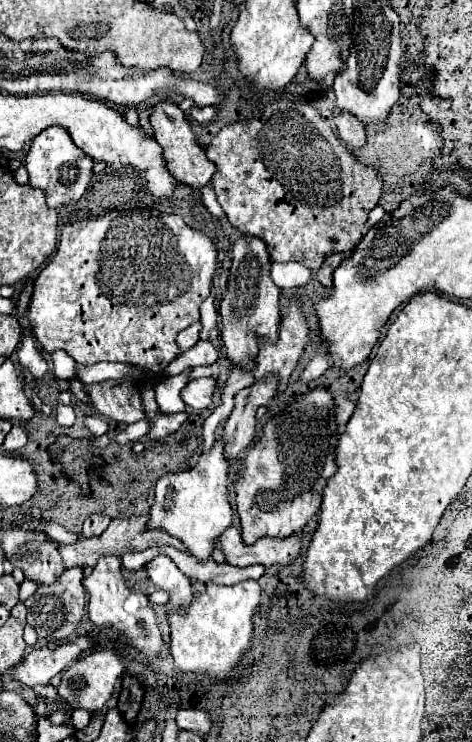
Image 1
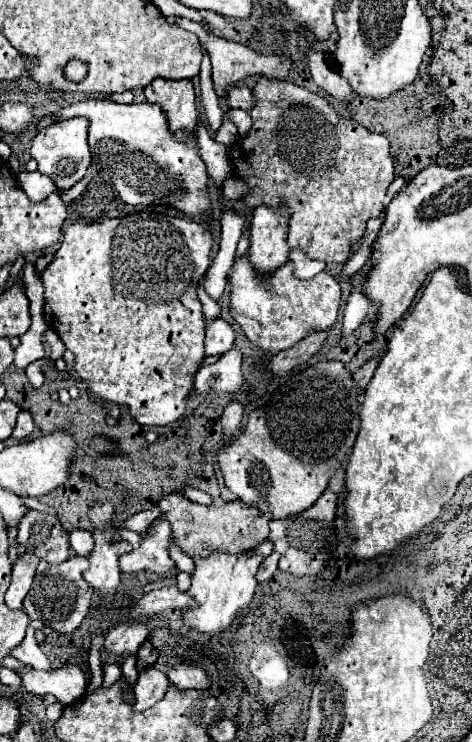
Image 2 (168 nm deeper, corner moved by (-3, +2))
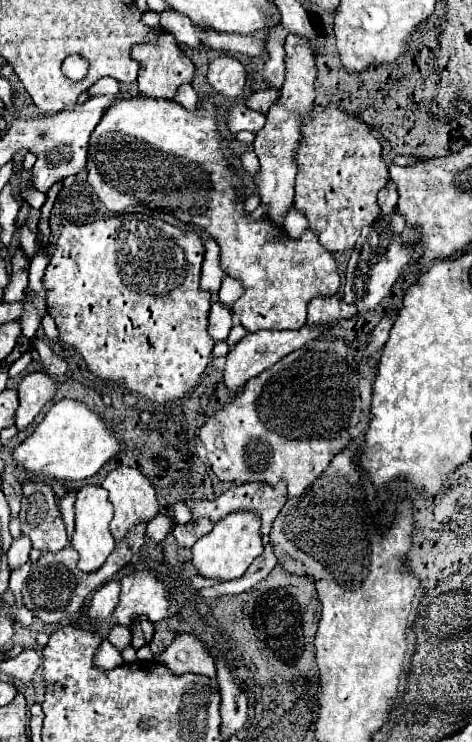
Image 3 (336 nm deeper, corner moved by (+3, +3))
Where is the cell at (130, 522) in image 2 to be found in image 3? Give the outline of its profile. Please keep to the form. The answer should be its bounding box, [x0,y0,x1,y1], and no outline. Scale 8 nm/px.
[171,502,191,524]

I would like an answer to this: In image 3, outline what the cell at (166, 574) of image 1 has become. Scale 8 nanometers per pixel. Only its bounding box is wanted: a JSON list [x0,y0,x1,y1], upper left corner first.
[102,466,160,540]

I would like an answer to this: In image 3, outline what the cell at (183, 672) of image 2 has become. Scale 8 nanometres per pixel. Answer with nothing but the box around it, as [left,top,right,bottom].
[156,636,216,678]

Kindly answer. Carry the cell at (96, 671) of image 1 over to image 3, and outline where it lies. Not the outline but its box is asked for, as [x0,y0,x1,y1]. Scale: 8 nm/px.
[112,572,168,628]

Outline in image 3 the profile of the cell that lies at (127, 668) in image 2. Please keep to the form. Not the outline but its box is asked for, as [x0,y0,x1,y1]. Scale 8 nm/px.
[108,626,132,652]

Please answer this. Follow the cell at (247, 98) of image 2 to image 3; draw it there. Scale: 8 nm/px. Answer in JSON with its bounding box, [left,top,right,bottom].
[246,88,278,114]

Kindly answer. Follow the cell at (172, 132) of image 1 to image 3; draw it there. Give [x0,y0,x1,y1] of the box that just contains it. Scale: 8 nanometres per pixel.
[130,34,194,100]

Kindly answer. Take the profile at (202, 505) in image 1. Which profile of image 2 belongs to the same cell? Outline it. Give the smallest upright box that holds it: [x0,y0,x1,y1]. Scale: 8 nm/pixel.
[222,401,244,437]

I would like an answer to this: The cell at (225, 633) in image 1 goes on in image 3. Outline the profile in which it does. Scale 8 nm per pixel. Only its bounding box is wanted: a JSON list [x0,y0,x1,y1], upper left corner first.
[192,512,264,582]

